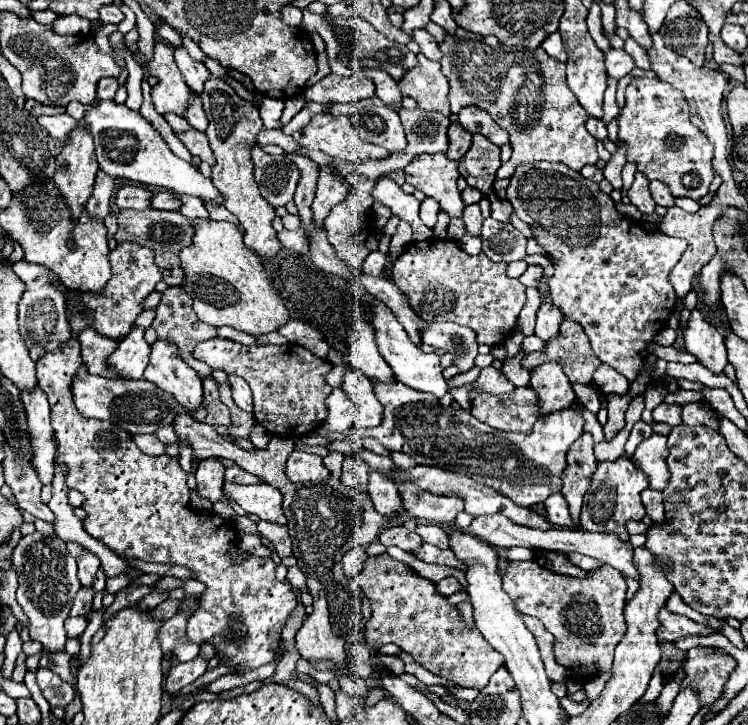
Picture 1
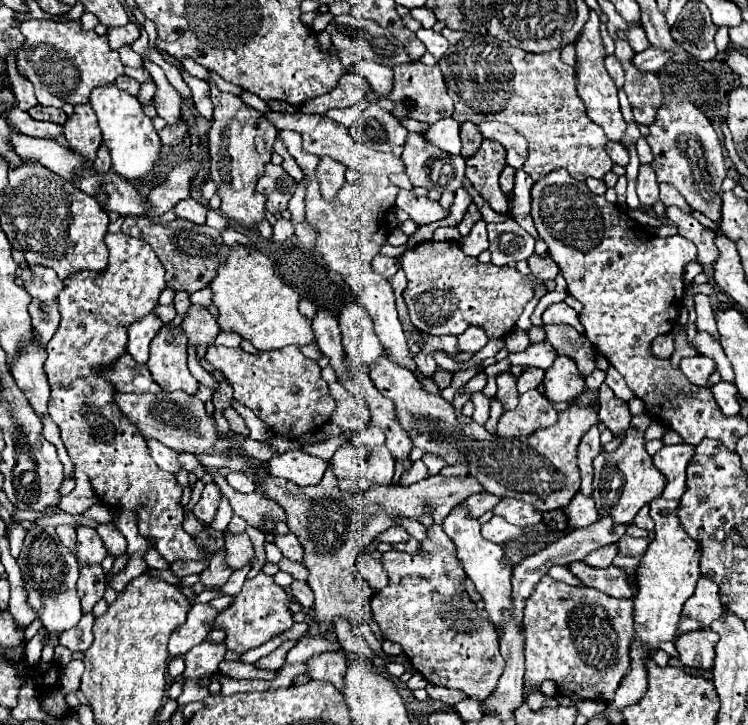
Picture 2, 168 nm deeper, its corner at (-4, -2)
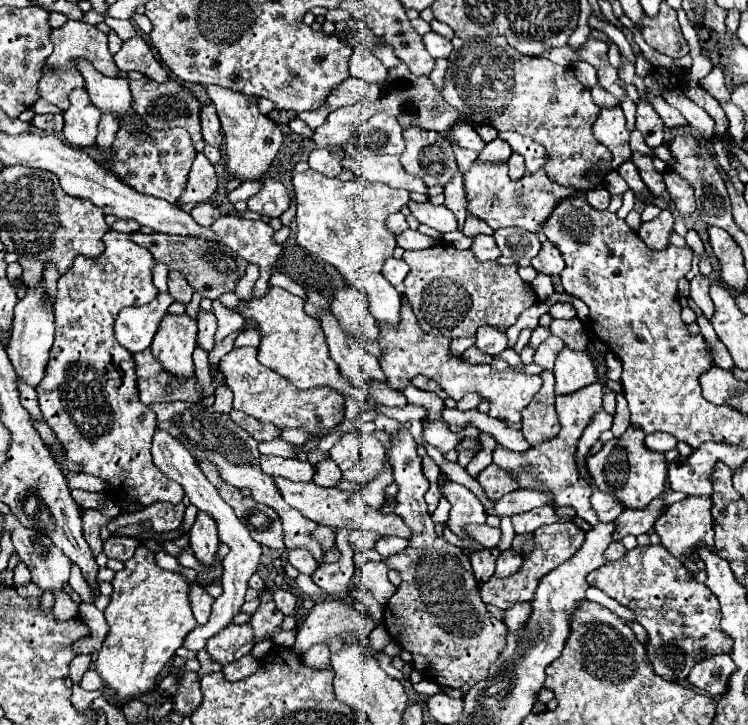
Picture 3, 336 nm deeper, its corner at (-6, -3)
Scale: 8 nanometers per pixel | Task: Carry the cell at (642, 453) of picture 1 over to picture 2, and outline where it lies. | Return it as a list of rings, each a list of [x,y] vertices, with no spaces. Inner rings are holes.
[[[681,443],[681,445],[665,445],[655,457],[655,467],[665,475],[665,499],[681,499],[687,487],[687,465],[693,459],[693,445]]]

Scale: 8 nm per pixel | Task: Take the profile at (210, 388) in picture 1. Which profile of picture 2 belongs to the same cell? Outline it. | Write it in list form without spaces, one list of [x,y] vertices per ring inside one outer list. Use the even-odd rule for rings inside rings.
[[[233,407],[225,409],[225,411],[223,411],[223,415],[225,415],[225,419],[229,421],[229,427],[231,427],[231,431],[233,431],[235,435],[243,435],[243,437],[247,437],[247,435],[249,435],[249,429],[247,429],[247,425],[245,425],[243,417],[241,417]]]

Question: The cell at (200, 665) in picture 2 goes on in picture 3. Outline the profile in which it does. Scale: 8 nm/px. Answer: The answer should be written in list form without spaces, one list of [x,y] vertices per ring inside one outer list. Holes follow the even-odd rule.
[[[229,624],[227,628],[223,628],[223,632],[217,632],[205,646],[211,660],[223,666],[249,654],[251,648],[253,648],[253,630],[247,624],[243,626]]]

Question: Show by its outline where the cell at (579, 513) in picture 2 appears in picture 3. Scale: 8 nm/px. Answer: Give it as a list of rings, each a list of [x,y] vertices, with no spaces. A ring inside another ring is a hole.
[[[595,490],[591,494],[589,502],[591,502],[591,506],[601,522],[613,522],[615,516],[619,516],[619,512],[623,512],[623,504],[615,496],[599,492],[599,490]]]

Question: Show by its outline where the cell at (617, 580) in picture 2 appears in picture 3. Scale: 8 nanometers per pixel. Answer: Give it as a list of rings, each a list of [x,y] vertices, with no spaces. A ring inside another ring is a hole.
[[[661,544],[637,546],[623,560],[607,562],[603,568],[591,572],[587,582],[635,612],[637,622],[649,636],[649,660],[665,680],[681,682],[689,676],[695,660],[731,650],[731,640],[719,628],[721,612],[715,594],[705,584],[693,580],[687,568]]]

